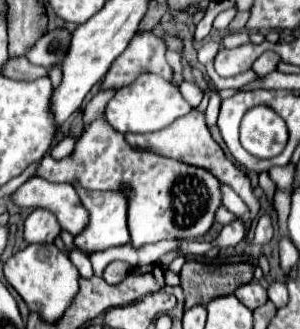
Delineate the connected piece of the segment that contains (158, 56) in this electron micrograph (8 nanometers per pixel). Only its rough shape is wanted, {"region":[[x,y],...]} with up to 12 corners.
{"region":[[153,30],[139,32],[113,62],[99,90],[129,86],[141,74],[173,84],[167,48]]}

